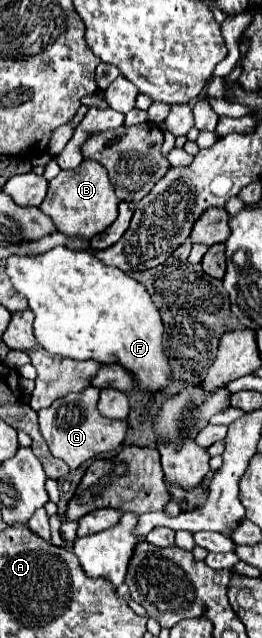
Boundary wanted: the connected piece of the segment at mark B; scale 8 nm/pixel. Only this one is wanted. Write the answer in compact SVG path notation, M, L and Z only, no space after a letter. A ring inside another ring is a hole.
M82 161L82 165L78 169L60 171L48 183L48 195L42 201L40 209L56 223L60 233L64 233L66 237L80 235L86 241L90 241L90 247L94 251L98 251L98 249L108 249L110 245L114 245L124 235L124 231L128 229L128 223L132 219L132 213L134 213L134 205L130 201L122 201L118 207L118 203L120 201L114 195L114 187L108 179L106 169L98 161ZM94 235L98 235L98 237L94 237Z

